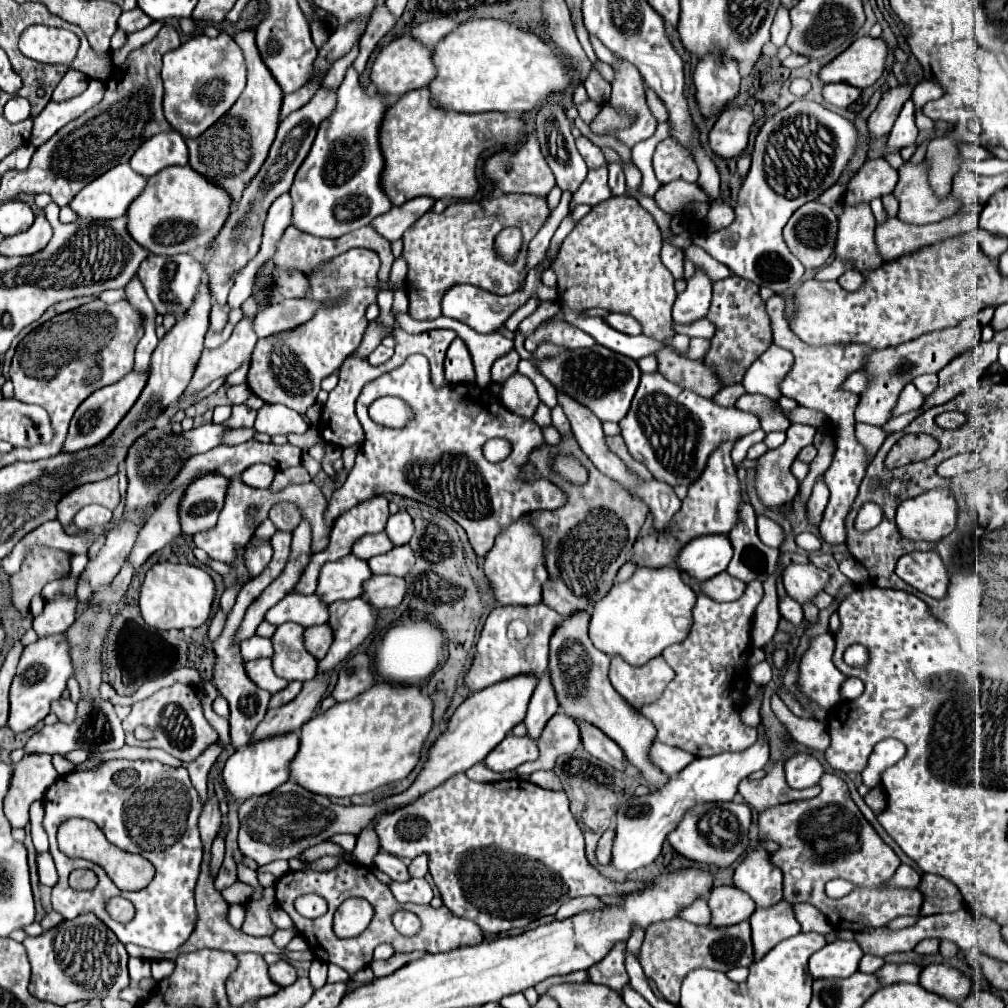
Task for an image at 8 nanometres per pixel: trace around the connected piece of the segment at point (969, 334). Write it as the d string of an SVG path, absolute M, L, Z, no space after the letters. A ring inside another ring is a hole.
M983 309L983 311L979 311L979 315L965 319L965 323L959 323L953 329L927 333L927 335L923 335L911 343L873 351L865 359L865 365L861 367L861 371L865 371L869 375L869 383L867 383L867 389L859 395L855 419L859 423L869 423L869 425L879 425L879 427L885 425L889 421L891 409L895 407L895 401L897 401L899 393L903 391L903 387L923 373L941 371L951 359L955 359L957 355L977 347L981 343L981 329L983 329L983 325L987 325L991 321L991 317L993 317L993 313L987 313L987 309Z

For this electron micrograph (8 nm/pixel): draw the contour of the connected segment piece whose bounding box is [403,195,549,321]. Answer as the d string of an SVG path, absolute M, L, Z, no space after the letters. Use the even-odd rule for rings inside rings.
M501 195L501 197L487 197L483 201L457 201L451 203L443 213L425 213L417 223L411 225L411 229L405 231L403 235L403 257L409 263L409 273L405 279L405 289L409 297L409 315L419 321L429 321L441 315L441 299L443 291L455 283L469 283L475 287L481 287L485 291L491 291L495 295L509 295L517 289L519 281L523 279L525 273L525 255L527 255L527 245L529 241L537 235L537 231L543 227L543 223L549 217L547 201L545 199L535 199L533 195ZM505 227L517 227L523 233L523 245L517 253L517 259L513 263L507 263L495 249L493 241L499 231Z

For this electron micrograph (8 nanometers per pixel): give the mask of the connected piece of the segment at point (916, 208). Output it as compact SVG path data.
M923 159L921 163L905 161L899 167L899 183L893 189L893 195L899 201L897 217L903 223L925 225L941 221L949 215L955 215L961 209L959 199L949 193L947 197L937 197L927 179L929 161Z

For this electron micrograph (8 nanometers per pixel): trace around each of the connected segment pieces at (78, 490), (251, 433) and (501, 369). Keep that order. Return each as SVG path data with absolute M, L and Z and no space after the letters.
M107 477L103 481L97 483L87 483L81 487L75 487L73 491L69 491L57 505L57 521L67 527L73 523L73 517L77 515L77 511L85 505L91 503L99 503L103 507L115 509L119 505L119 489L117 489L119 477Z
M241 427L241 429L233 429L229 431L225 437L223 437L223 443L225 445L239 445L239 443L245 443L249 439L255 437L255 429L253 427Z
M511 351L507 355L503 355L501 359L497 359L491 367L491 381L493 383L503 383L505 379L509 379L515 371L517 371L517 363L519 363L519 355L517 351Z

